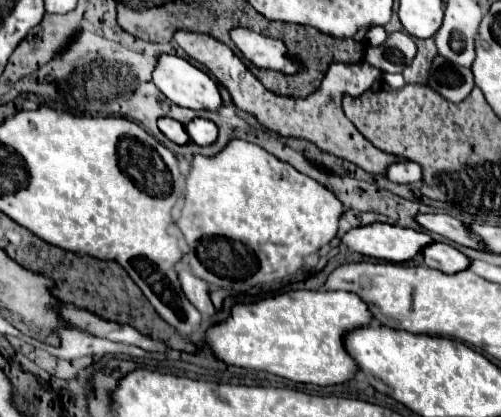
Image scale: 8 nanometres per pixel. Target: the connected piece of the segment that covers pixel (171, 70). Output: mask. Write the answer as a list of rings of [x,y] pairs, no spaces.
[[[159,54],[153,84],[177,106],[193,110],[217,110],[221,96],[217,84],[199,68],[173,54]]]

